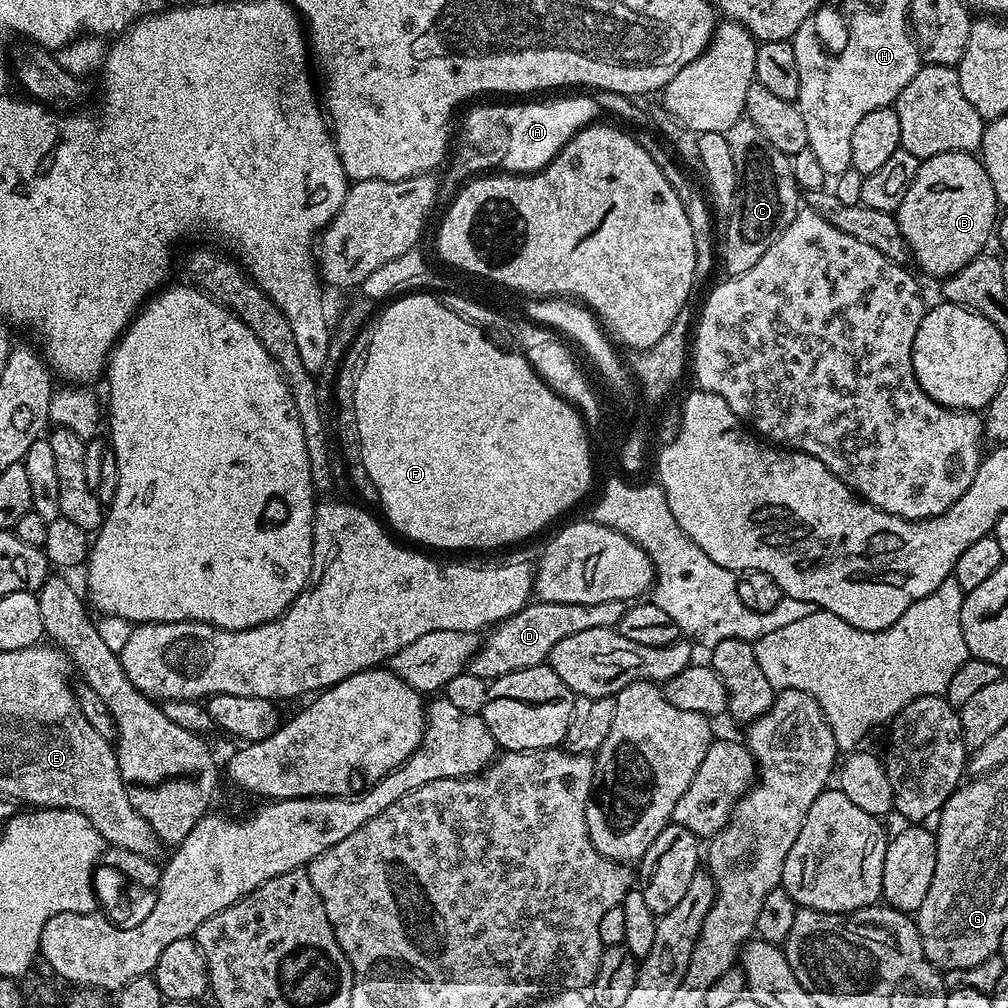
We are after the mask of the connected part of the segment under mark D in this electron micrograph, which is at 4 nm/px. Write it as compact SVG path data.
M625 601L594 602L529 602L518 614L502 620L483 637L481 646L470 661L470 671L489 682L514 670L526 670L547 661L549 654L560 647L562 638L582 634L582 630L616 628L624 616Z

